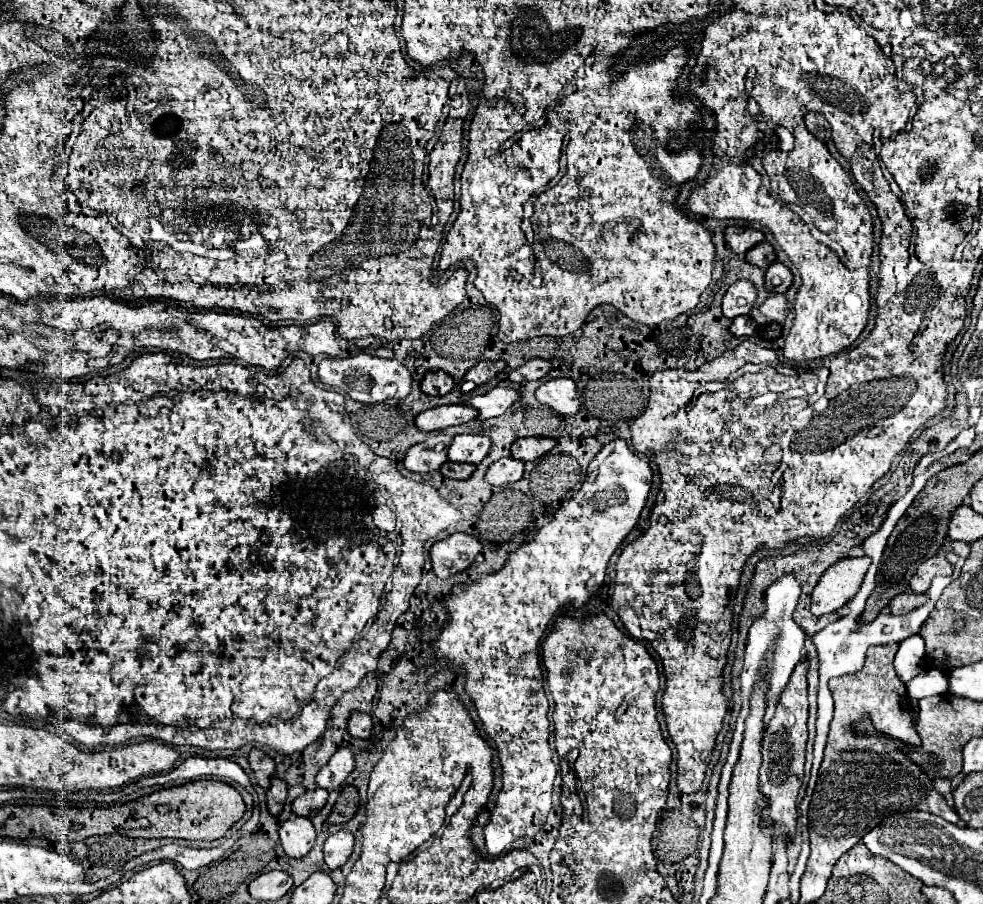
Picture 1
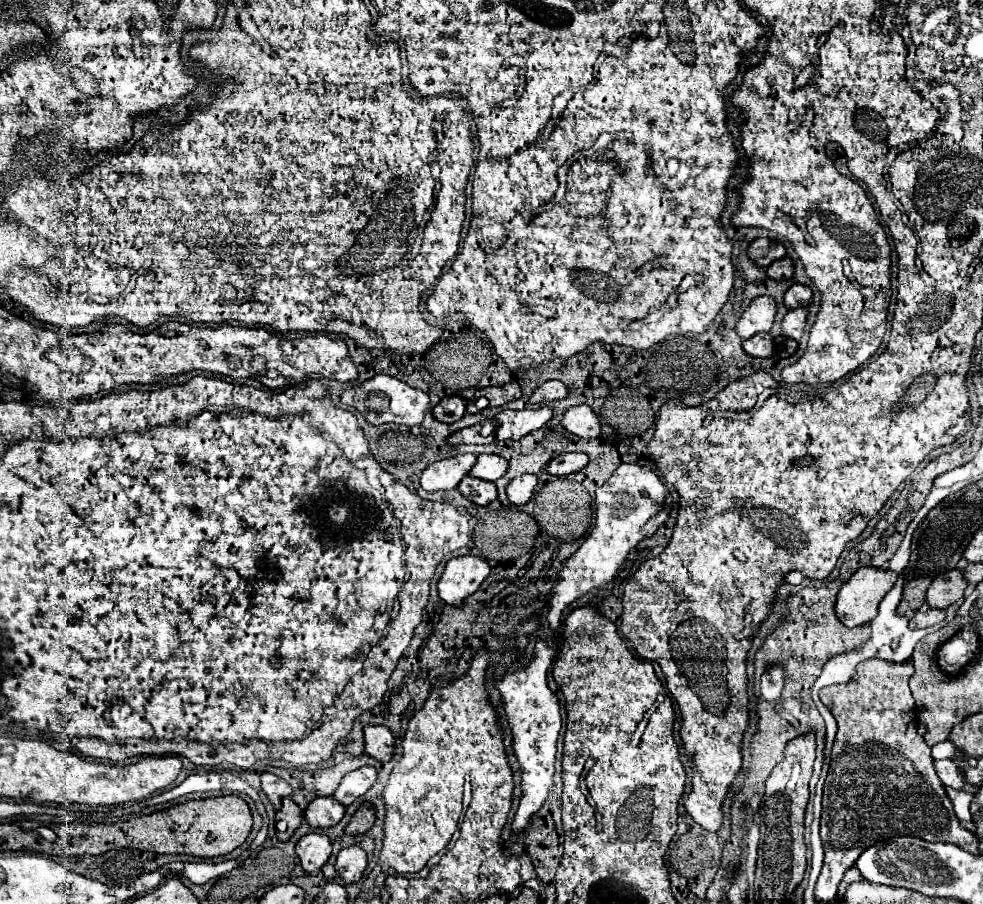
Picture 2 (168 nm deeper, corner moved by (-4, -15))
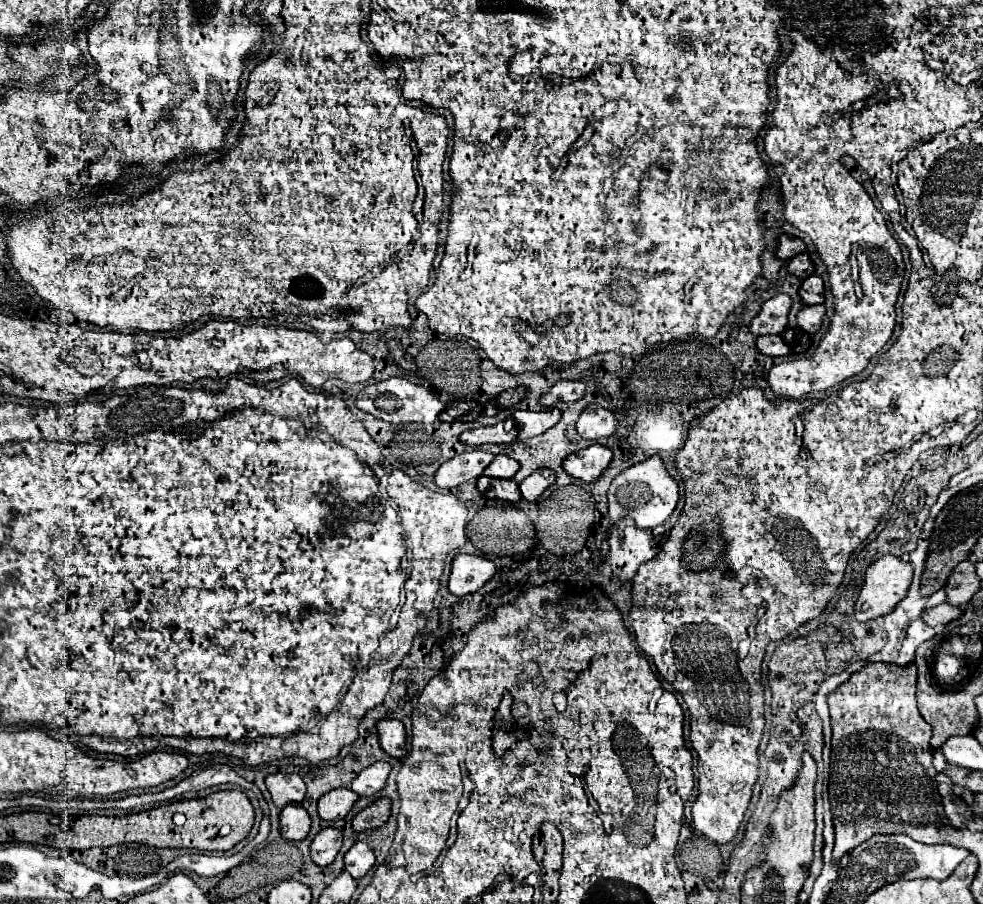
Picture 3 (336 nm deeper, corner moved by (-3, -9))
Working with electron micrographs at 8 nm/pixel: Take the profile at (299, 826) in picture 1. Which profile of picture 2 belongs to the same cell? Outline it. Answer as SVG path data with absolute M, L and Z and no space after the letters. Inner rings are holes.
M309 833L309 835L303 835L297 841L295 851L297 851L297 857L301 861L303 871L305 873L315 873L329 859L329 855L331 855L331 841L325 835Z

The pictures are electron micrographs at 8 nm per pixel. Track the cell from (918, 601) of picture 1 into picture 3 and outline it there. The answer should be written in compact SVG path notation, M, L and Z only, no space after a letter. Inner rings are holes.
M940 603L932 609L926 609L922 613L922 619L924 623L928 623L930 627L938 627L938 625L948 625L950 621L954 619L960 619L962 617L962 609L960 607L952 607L948 603Z

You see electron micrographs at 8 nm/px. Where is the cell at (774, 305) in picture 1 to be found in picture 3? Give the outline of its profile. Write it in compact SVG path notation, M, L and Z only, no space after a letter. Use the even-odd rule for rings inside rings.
M806 305L800 313L798 313L798 325L806 331L806 333L816 333L822 327L822 317L826 313L824 305Z

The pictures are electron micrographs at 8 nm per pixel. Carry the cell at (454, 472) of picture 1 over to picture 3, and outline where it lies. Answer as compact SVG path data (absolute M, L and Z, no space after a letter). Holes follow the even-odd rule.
M480 477L476 481L476 487L488 499L502 499L502 501L510 501L510 503L516 503L522 499L522 495L518 493L518 483L512 479Z

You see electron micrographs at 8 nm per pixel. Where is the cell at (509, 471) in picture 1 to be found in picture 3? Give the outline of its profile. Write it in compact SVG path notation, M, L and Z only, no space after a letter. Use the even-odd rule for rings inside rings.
M538 469L536 473L532 473L530 477L526 477L520 483L522 499L526 499L526 501L538 499L554 481L556 481L556 471L552 471L552 469Z

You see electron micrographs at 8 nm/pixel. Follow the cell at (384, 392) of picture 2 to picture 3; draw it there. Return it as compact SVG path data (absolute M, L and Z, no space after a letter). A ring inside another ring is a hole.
M392 377L388 381L380 381L374 385L368 385L358 397L356 397L358 409L364 413L370 413L382 421L388 423L434 423L438 419L438 413L446 409L446 403L442 403L432 391L424 389L422 385L414 385L402 377Z

